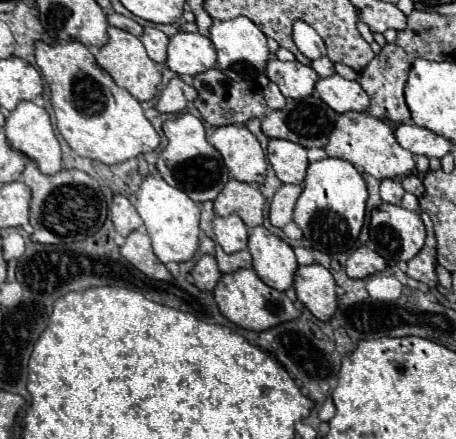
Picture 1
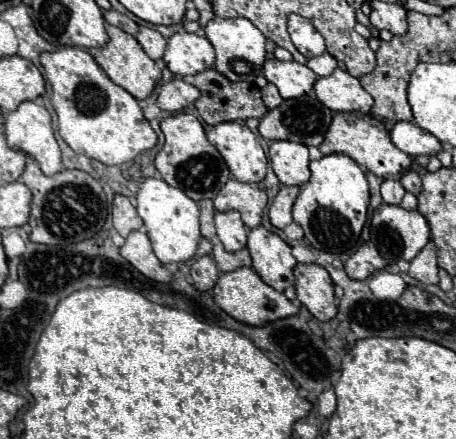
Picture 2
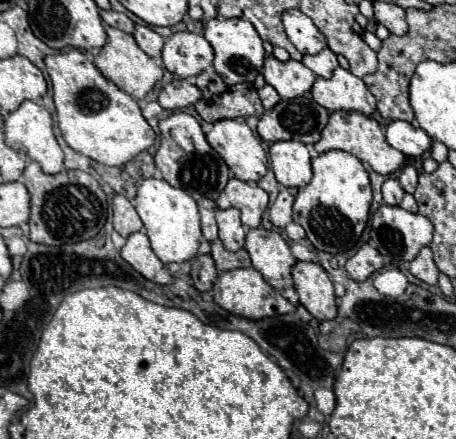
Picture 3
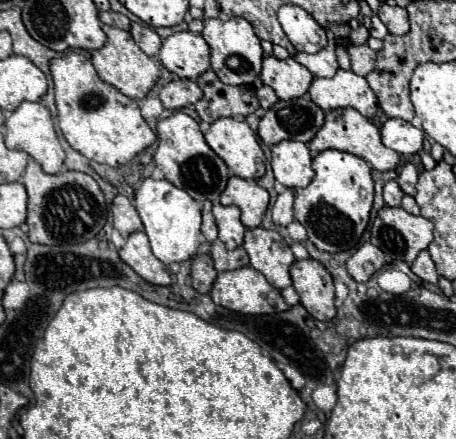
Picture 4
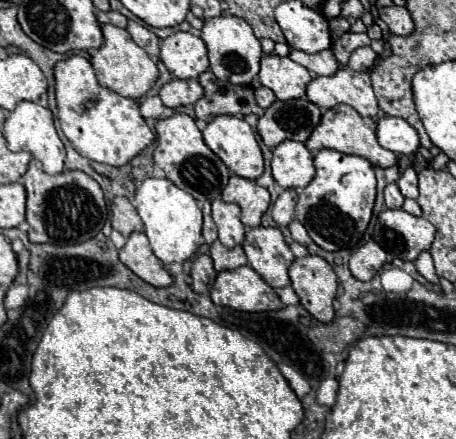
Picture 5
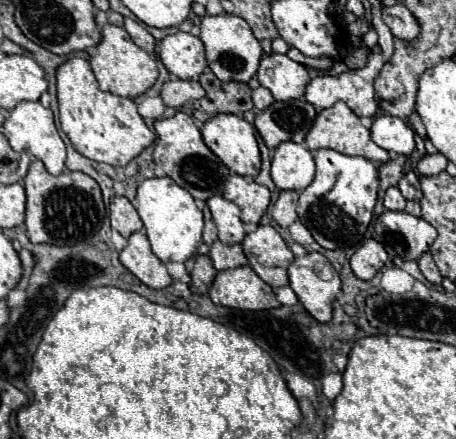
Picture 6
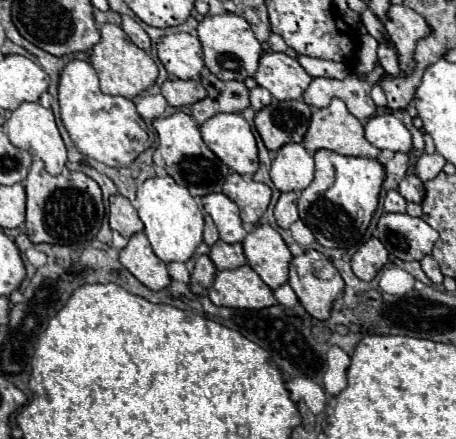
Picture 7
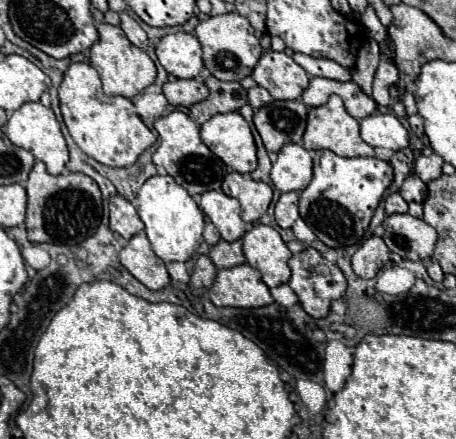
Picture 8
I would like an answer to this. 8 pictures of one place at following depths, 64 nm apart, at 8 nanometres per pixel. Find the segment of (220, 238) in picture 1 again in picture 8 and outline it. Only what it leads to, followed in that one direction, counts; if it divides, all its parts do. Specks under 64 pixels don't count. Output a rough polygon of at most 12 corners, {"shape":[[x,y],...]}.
{"shape":[[222,190],[200,196],[200,208],[222,240],[240,240],[246,230],[240,204]]}

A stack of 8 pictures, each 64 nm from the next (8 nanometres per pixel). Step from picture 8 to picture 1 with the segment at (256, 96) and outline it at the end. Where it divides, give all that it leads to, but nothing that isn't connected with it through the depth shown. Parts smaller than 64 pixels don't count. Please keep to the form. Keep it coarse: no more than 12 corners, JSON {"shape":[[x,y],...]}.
{"shape":[[274,82],[264,88],[268,108],[280,110],[286,98]]}

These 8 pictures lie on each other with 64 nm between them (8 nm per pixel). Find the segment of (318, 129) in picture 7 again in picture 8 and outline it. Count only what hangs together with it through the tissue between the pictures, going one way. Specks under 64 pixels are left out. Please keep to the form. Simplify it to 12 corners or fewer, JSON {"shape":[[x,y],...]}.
{"shape":[[338,96],[310,108],[302,146],[374,156]]}

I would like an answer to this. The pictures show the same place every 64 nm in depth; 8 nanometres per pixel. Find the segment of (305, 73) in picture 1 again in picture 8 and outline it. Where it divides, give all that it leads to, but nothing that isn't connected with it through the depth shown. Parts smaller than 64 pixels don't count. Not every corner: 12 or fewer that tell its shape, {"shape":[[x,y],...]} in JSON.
{"shape":[[268,50],[252,70],[274,100],[300,100],[310,76]]}

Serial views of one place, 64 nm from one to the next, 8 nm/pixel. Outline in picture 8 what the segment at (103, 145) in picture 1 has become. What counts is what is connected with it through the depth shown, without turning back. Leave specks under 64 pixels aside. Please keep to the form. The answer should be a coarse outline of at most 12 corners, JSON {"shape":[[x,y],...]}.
{"shape":[[70,64],[64,124],[90,158],[132,166],[156,136],[98,72]]}

